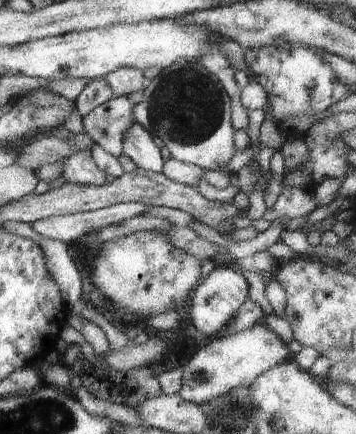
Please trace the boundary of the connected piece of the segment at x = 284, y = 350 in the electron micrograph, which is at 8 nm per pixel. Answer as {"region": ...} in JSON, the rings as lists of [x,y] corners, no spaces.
{"region":[[[262,321],[234,335],[210,337],[204,347],[197,347],[195,353],[182,366],[182,385],[178,395],[193,404],[204,406],[208,400],[214,399],[230,388],[248,387],[255,378],[266,370],[285,360],[292,360],[293,347],[284,343]]]}

